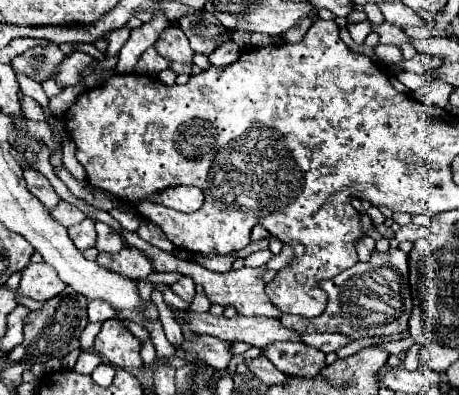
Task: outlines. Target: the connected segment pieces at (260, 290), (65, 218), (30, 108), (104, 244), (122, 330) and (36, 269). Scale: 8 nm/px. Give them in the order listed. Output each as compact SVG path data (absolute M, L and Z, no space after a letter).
M125 230L125 240L127 240L131 246L135 246L135 248L147 252L147 254L151 254L153 264L155 264L155 268L157 268L159 272L179 272L179 274L185 274L185 276L193 278L195 284L203 286L203 290L205 290L205 294L207 294L207 298L209 298L211 304L221 304L221 306L225 306L225 308L227 308L227 306L233 306L233 308L237 310L237 314L241 314L241 316L271 316L271 318L273 318L273 316L275 316L275 318L281 316L279 308L273 306L271 300L269 300L267 294L265 294L265 282L263 282L263 274L267 272L265 266L259 266L259 268L249 268L249 266L245 266L245 268L241 268L241 270L229 270L229 272L225 272L225 274L217 274L217 272L211 272L211 270L207 270L207 268L203 268L203 266L199 266L199 264L193 264L193 262L187 262L187 260L177 260L173 254L163 252L163 250L151 246L149 242L141 240L135 232L127 232L127 230Z
M59 202L59 206L55 210L51 210L51 214L63 226L73 226L73 224L79 224L79 222L83 222L87 218L79 208L75 208L69 202Z
M23 96L21 98L21 108L23 108L23 116L25 118L29 118L29 120L45 120L43 108L39 106L37 100L33 100L29 96Z
M95 222L95 230L97 230L97 244L95 244L95 248L99 252L119 252L123 248L123 242L121 242L119 234L115 234L107 224Z
M111 318L101 324L101 332L95 338L95 352L109 364L131 372L143 366L139 350L139 340L119 320Z
M47 262L29 264L23 270L23 278L19 284L19 292L33 300L47 300L59 294L67 284L55 274L55 268Z

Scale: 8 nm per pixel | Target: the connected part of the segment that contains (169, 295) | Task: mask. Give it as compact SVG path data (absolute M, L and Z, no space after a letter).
M154 284L153 288L160 288L164 294L164 300L167 306L171 309L182 309L188 311L191 302L185 302L181 300L168 285Z

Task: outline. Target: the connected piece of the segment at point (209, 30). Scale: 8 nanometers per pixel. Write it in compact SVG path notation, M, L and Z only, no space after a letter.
M199 10L197 14L183 16L179 20L179 28L187 36L191 48L205 56L215 52L221 44L231 42L231 32L225 26L221 26L215 14L207 10Z

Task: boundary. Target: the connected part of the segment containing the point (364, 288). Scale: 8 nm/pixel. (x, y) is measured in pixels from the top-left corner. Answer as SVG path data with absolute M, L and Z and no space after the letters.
M391 248L389 252L375 250L367 262L357 262L347 272L341 272L331 280L323 280L323 284L319 282L319 288L329 296L325 312L317 318L283 314L283 326L299 332L341 332L353 340L389 336L407 330L413 302L409 288L409 254L401 248Z

